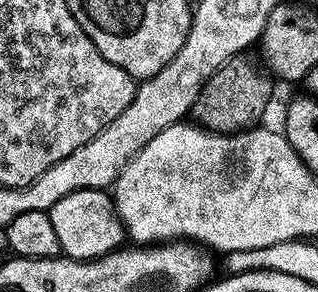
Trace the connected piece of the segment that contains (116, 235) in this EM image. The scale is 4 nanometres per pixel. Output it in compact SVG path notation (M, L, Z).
M78 189L74 193L66 193L62 201L54 201L54 205L48 210L48 216L54 224L54 234L58 237L61 252L69 259L100 259L117 250L126 239L124 226L116 212L116 202L104 189Z

